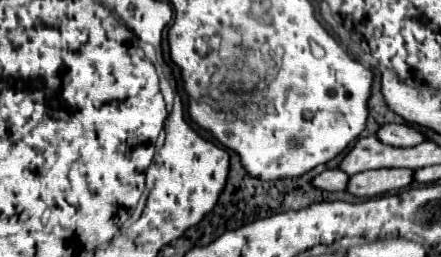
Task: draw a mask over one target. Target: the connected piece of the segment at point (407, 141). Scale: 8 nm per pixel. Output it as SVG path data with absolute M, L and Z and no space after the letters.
M398 123L382 125L376 131L376 137L384 141L384 145L392 145L392 147L412 147L424 141L424 135L420 131L416 131L410 125L398 125Z

